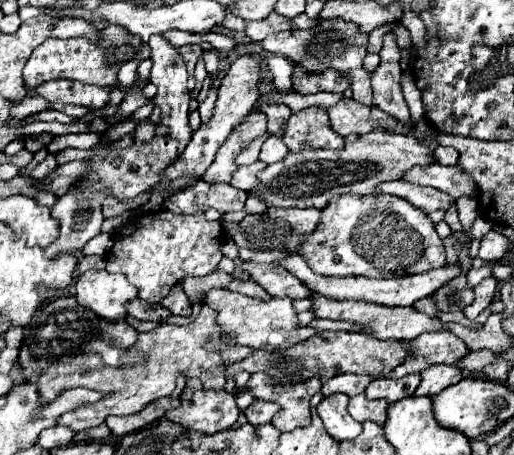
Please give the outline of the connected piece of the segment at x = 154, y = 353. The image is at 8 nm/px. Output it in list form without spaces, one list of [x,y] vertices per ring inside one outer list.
[[[202,306],[198,318],[186,326],[176,324],[160,324],[150,332],[140,332],[136,344],[120,358],[118,366],[108,366],[98,358],[98,354],[76,356],[76,358],[60,358],[48,370],[22,370],[28,384],[38,384],[40,392],[40,408],[50,404],[62,390],[68,388],[90,388],[96,392],[106,392],[106,396],[94,404],[84,404],[82,408],[64,412],[58,418],[58,424],[68,426],[72,432],[82,432],[94,428],[106,420],[106,416],[130,416],[140,412],[146,404],[162,396],[170,396],[176,386],[176,378],[184,374],[186,378],[200,378],[204,388],[224,388],[224,364],[216,352],[206,352],[206,340],[220,340],[234,344],[232,338],[220,334],[216,324],[216,312],[210,306]]]

